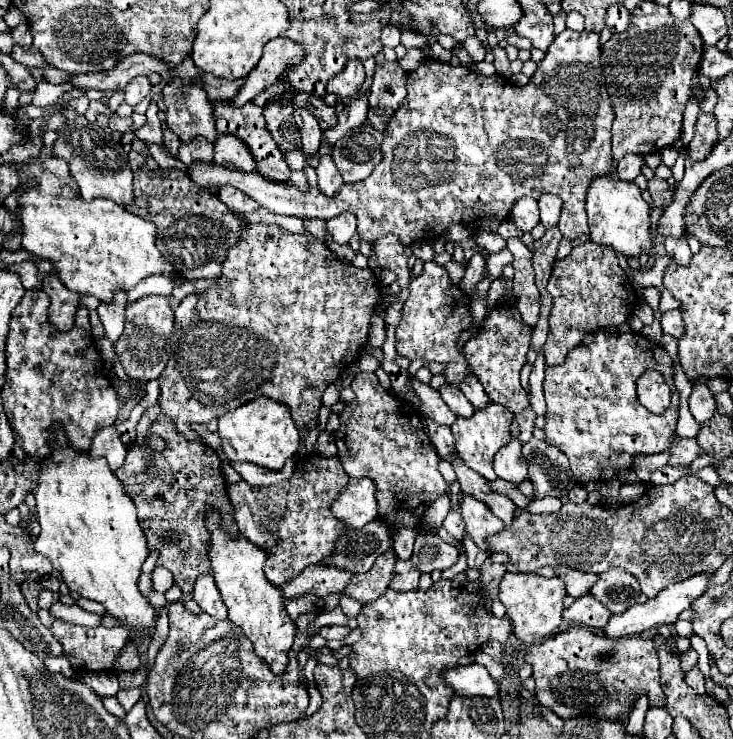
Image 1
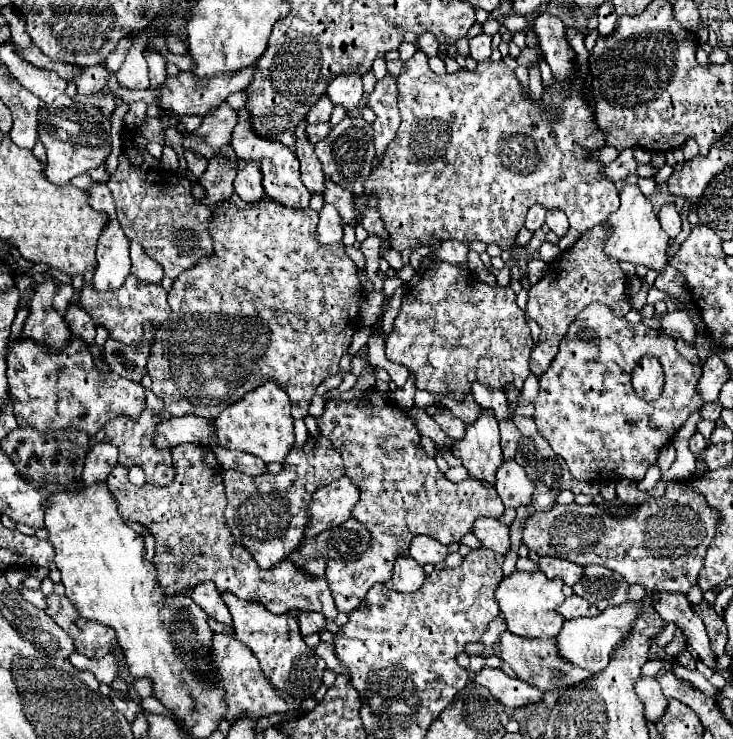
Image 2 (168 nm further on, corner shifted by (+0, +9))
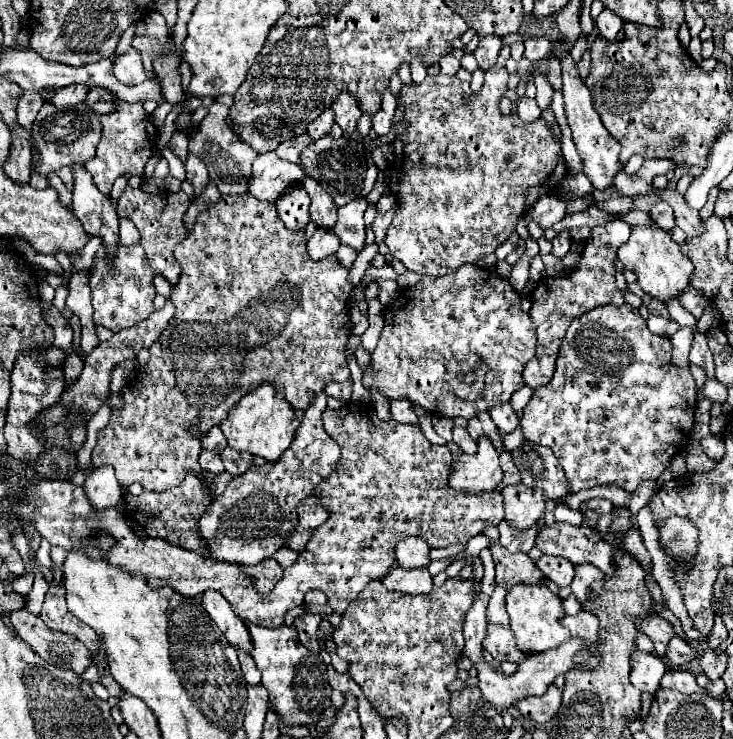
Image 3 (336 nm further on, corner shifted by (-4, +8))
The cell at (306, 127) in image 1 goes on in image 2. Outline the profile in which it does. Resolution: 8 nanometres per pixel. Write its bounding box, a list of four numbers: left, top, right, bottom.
[295,121,325,195]

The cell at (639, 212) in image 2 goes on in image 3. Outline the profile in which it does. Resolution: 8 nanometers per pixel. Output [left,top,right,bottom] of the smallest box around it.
[617,222,693,302]

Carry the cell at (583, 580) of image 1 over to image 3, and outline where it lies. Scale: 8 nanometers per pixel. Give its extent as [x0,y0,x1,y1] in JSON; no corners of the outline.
[537,556,575,586]

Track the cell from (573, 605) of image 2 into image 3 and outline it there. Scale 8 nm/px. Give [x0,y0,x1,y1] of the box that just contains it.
[561,610,599,640]

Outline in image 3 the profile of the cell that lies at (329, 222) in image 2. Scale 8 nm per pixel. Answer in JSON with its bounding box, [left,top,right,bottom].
[307,228,341,260]

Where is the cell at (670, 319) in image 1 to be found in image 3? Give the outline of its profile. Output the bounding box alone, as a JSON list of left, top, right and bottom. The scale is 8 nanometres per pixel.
[689,330,715,378]

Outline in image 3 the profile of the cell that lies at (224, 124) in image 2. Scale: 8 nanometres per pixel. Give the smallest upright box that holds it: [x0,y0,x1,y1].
[189,102,257,194]

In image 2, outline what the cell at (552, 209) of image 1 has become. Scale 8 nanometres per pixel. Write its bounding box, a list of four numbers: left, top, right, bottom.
[547,209,569,239]

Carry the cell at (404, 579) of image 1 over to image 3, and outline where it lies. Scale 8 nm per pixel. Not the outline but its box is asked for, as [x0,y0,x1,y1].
[383,568,433,594]

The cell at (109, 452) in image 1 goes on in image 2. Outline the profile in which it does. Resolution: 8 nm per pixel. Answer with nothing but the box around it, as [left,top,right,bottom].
[83,443,117,485]

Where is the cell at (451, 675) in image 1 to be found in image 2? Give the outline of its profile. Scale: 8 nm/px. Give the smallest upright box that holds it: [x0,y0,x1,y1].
[473,669,543,709]

